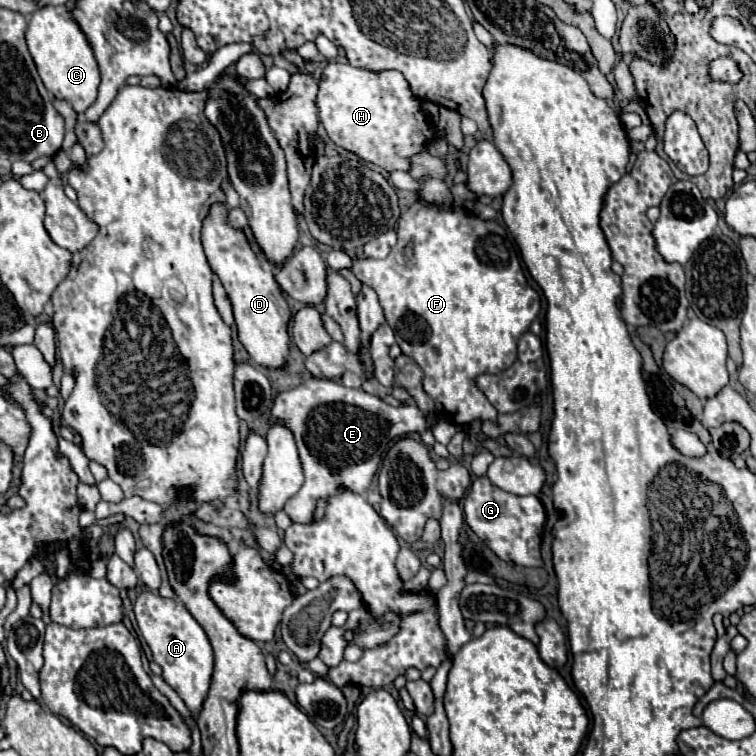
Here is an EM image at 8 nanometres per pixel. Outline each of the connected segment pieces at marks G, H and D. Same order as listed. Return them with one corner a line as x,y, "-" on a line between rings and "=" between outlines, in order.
476,477
464,497
464,519
500,559
524,567
542,567
540,537
546,523
546,511
536,495
512,495
494,487
486,477
=
330,63
320,79
318,117
328,137
342,149
348,149
386,171
410,167
408,157
430,143
430,119
412,95
410,85
398,71
364,71
352,65
=
212,205
210,215
204,219
202,245
206,259
212,271
220,277
232,301
238,339
250,353
250,359
260,367
282,369
290,355
290,337
288,337
288,321
292,317
290,307
282,295
282,289
278,289
278,283
274,281
272,263
264,255
254,253
250,249
242,231
232,229
226,223
226,213
228,213
226,205

